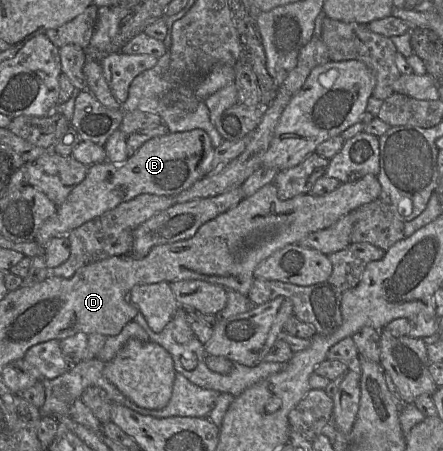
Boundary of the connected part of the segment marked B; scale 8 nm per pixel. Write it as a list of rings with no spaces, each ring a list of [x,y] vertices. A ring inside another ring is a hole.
[[[204,130],[169,132],[145,142],[122,164],[105,161],[90,165],[84,180],[57,207],[56,213],[42,224],[34,241],[45,249],[52,238],[66,236],[73,229],[140,194],[179,194],[210,173],[214,149],[209,135]]]

